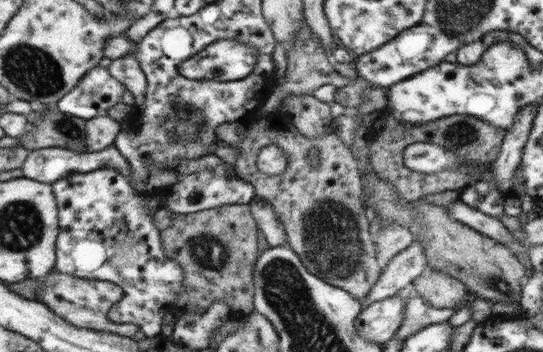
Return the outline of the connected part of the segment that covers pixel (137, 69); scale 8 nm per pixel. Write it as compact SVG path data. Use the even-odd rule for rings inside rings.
M127 54L112 61L108 67L109 74L119 80L125 89L134 94L135 112L140 112L141 104L144 104L147 82L139 60L135 57L135 54Z

